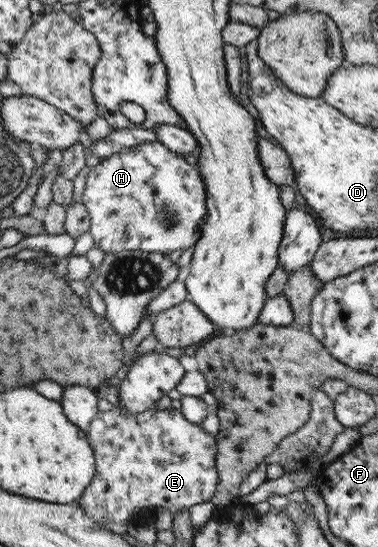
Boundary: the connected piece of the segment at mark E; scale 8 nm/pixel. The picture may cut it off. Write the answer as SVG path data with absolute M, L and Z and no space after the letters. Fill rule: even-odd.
M112 406L108 411L99 411L88 424L88 441L92 445L95 476L77 499L80 508L94 523L108 529L110 523L132 523L144 515L154 515L158 507L178 513L196 503L210 501L218 481L216 472L216 438L204 431L200 424L190 423L179 410L144 410L136 414L122 412L120 406Z

